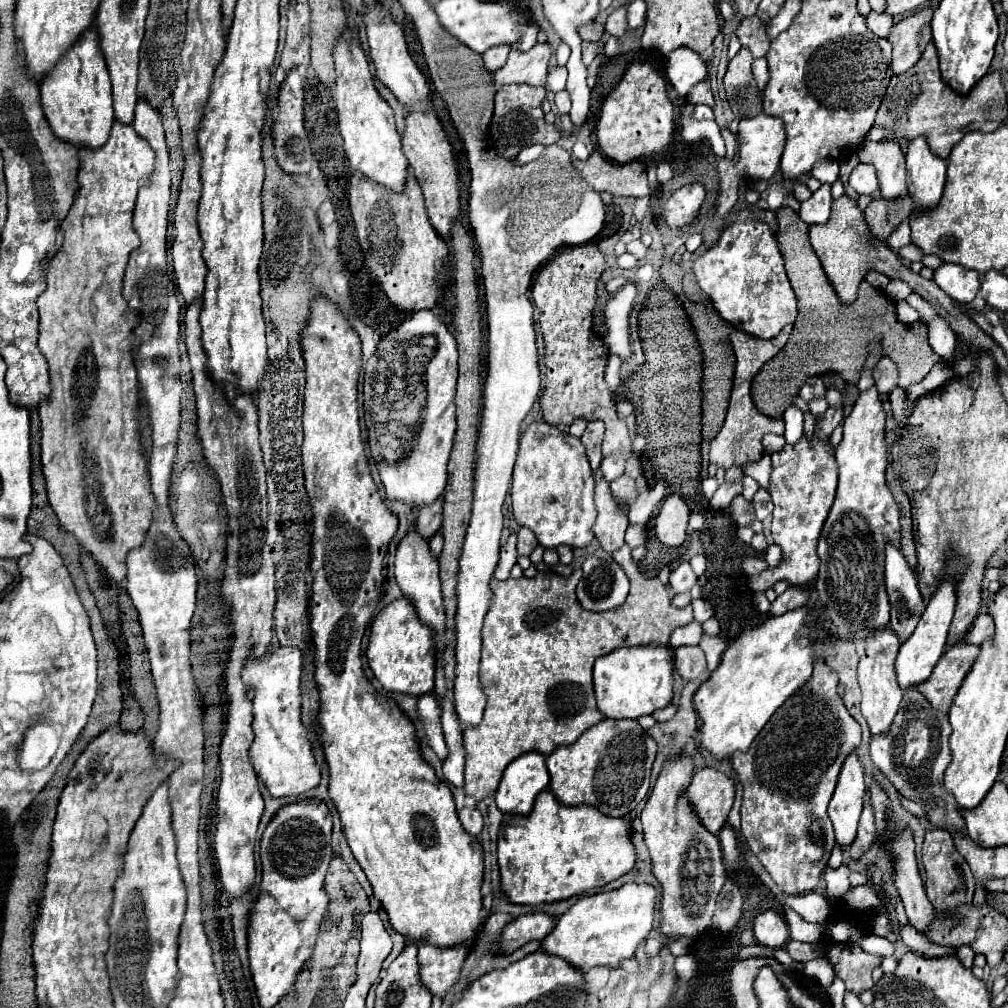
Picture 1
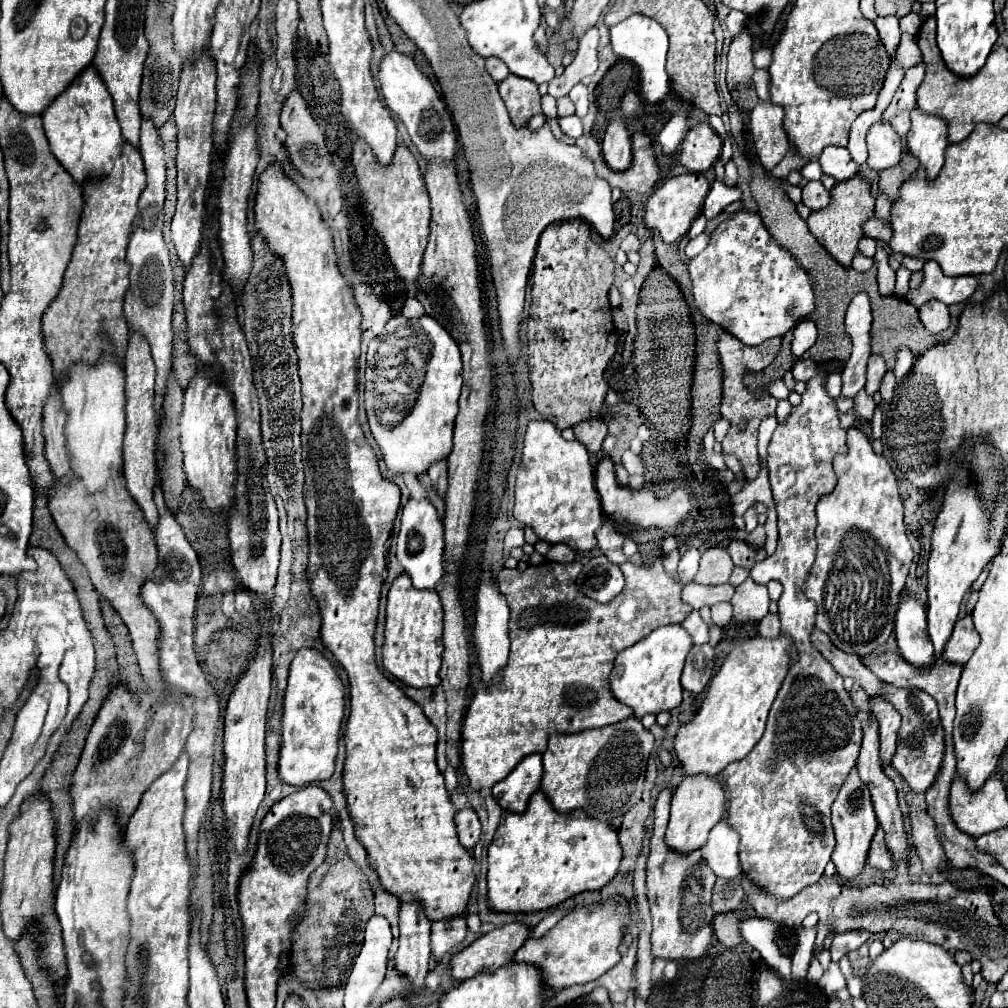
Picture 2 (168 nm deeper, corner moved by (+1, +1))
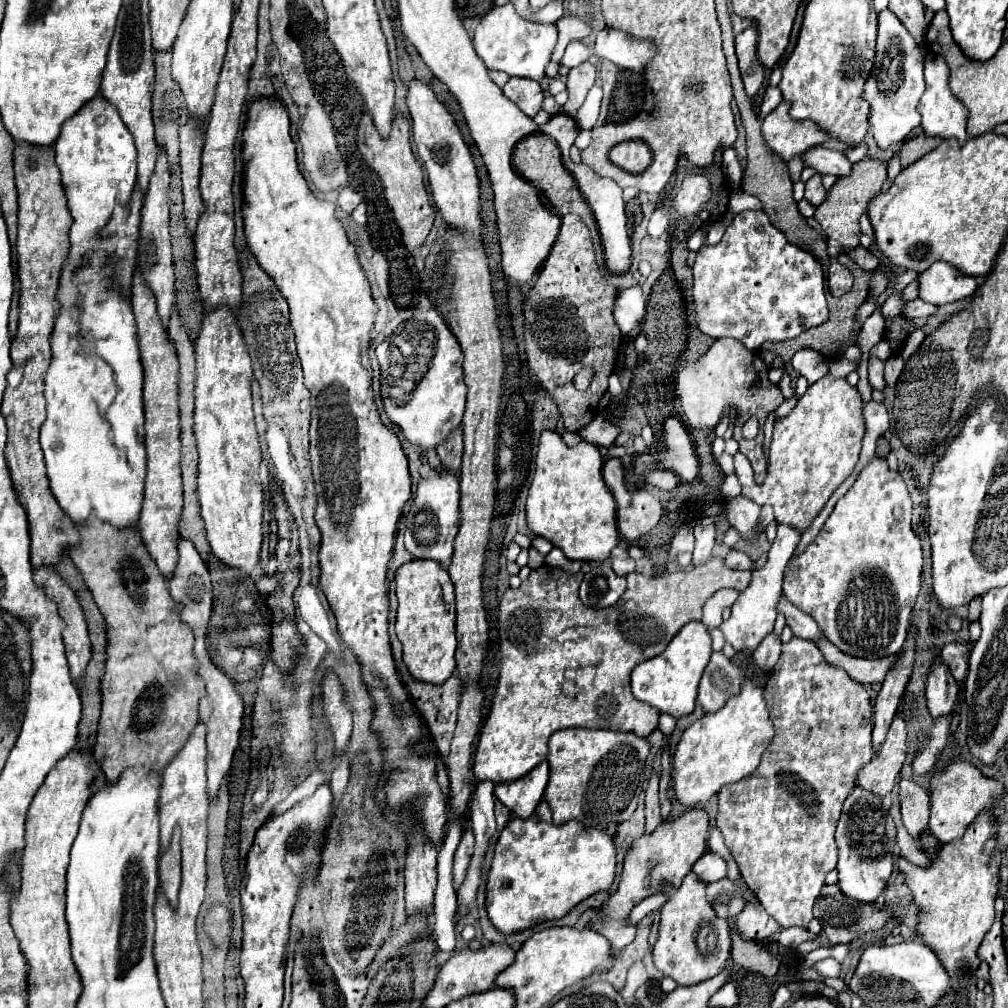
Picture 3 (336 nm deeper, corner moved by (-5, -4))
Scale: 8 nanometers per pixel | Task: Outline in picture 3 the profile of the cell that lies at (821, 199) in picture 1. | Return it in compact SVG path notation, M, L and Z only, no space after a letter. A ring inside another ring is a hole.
M814 175L810 181L806 181L806 199L814 205L814 207L818 207L818 205L822 205L824 201L826 201L826 189L822 187L822 177L820 175Z

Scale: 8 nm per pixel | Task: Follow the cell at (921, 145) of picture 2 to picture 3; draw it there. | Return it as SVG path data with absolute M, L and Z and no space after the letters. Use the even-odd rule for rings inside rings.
M930 55L924 63L924 81L926 81L926 91L918 103L918 113L922 115L922 129L924 135L928 137L938 137L938 139L956 139L958 143L964 143L968 139L966 135L966 107L950 93L948 87L948 69L942 57Z

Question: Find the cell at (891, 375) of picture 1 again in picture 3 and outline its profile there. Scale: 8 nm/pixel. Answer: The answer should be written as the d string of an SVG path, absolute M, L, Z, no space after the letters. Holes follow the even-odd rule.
M870 357L870 363L868 363L868 375L870 375L870 385L872 389L878 389L878 391L884 391L884 361L876 359L876 357Z

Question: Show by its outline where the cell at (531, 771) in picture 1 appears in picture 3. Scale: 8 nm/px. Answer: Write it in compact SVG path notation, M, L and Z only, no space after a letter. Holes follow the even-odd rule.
M542 761L524 777L506 785L496 785L494 795L514 815L518 815L520 819L526 819L540 803L546 783L548 783L548 761Z

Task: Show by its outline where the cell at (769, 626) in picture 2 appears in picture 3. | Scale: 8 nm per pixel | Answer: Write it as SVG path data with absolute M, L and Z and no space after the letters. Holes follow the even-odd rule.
M770 633L766 635L766 639L758 645L758 649L752 653L754 657L754 663L758 667L762 667L764 671L772 671L772 667L776 665L778 657L780 657L780 647L782 647L782 641L776 633Z

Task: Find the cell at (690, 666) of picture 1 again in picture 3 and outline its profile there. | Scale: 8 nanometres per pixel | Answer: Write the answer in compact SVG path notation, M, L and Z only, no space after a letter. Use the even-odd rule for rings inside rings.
M712 653L698 687L698 703L704 711L716 711L726 703L726 697L732 697L740 691L742 671L732 665L724 653Z

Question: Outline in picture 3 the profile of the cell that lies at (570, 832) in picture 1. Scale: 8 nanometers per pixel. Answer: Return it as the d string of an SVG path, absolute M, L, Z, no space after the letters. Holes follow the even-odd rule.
M542 799L528 819L512 819L498 837L492 867L486 883L486 909L492 925L502 933L516 933L534 927L548 919L560 919L586 897L608 891L616 875L616 849L608 833L600 829L586 829L578 821L554 825L550 807Z

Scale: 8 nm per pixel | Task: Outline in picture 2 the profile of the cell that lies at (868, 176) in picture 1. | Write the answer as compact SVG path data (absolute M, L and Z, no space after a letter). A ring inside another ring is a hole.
M840 146L824 148L824 152L818 156L818 162L822 166L822 172L836 180L848 180L860 172L860 166L852 162L848 150Z

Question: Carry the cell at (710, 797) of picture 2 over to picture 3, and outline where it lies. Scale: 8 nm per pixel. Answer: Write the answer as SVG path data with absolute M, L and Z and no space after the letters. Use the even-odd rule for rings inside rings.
M694 807L694 809L682 813L680 817L672 819L672 821L664 821L664 823L660 823L660 825L652 831L652 835L642 835L642 837L632 845L632 849L630 849L628 855L626 855L624 871L622 871L622 877L620 877L620 887L618 887L618 891L616 891L616 893L610 897L610 901L602 907L602 911L606 913L606 919L604 919L602 923L594 923L594 925L590 925L590 929L602 933L602 935L610 941L610 945L612 945L614 951L620 951L620 949L624 949L626 945L630 945L630 943L634 941L634 935L636 935L634 925L628 925L628 923L626 923L626 917L628 917L630 909L632 909L638 901L642 901L644 897L648 897L650 889L652 889L652 893L658 893L662 881L668 881L668 883L672 883L674 887L682 883L682 879L684 879L684 877L690 873L690 869L694 867L694 861L698 861L698 857L702 857L702 853L706 853L708 827L710 827L710 815L708 815L704 809ZM648 869L650 869L650 877L652 877L652 887L650 887L650 889L644 885L644 877L648 875Z

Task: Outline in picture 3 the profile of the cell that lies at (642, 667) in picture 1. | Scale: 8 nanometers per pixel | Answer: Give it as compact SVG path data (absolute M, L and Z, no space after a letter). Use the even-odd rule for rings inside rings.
M688 623L672 637L668 647L658 657L642 661L632 669L630 673L632 695L638 701L656 707L660 713L668 713L672 717L690 715L694 711L700 675L712 653L710 643L712 639L702 623Z

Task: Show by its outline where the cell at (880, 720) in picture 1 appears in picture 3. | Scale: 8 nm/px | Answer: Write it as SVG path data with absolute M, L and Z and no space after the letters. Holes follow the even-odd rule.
M898 713L882 745L882 753L860 769L856 785L884 797L886 793L892 791L904 759L906 759L906 723Z

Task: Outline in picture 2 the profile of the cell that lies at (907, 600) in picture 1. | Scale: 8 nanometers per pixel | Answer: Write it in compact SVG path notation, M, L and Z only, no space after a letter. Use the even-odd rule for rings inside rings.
M902 596L896 612L896 638L904 660L916 668L928 668L934 662L934 648L928 638L926 610L914 596Z

